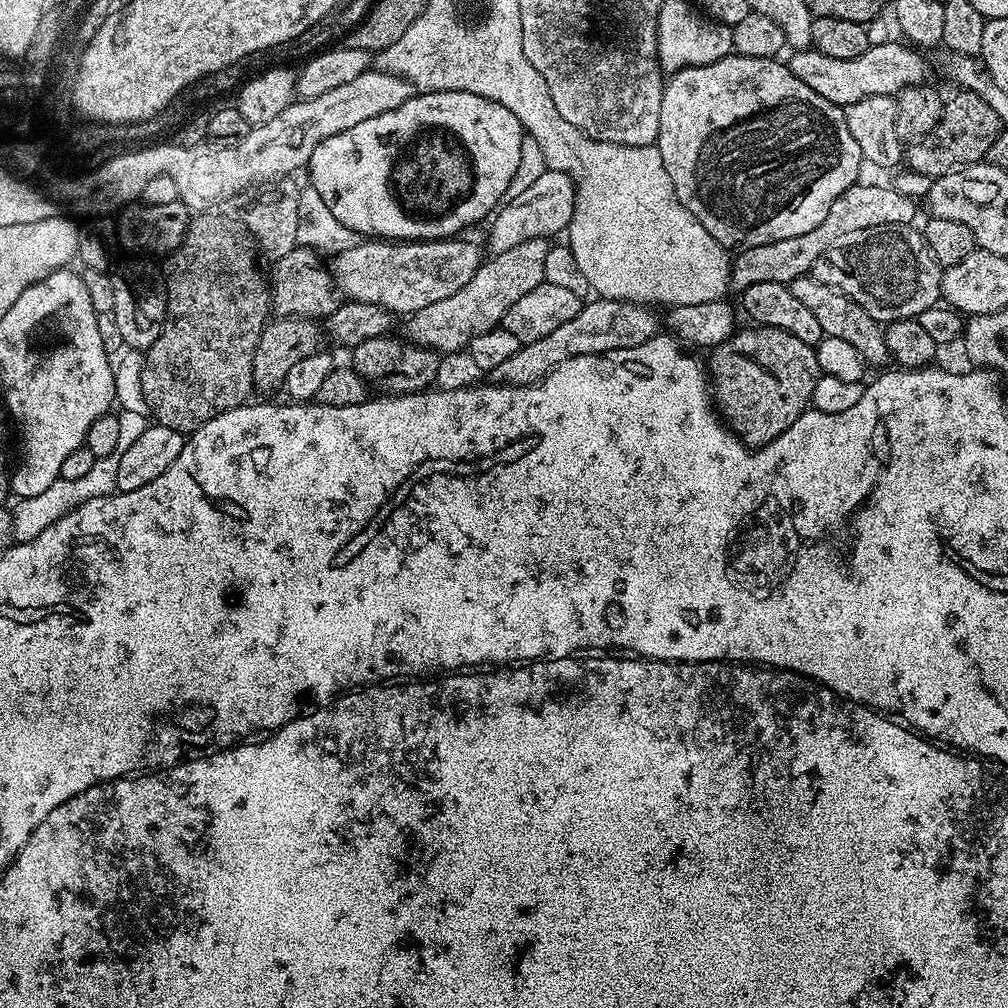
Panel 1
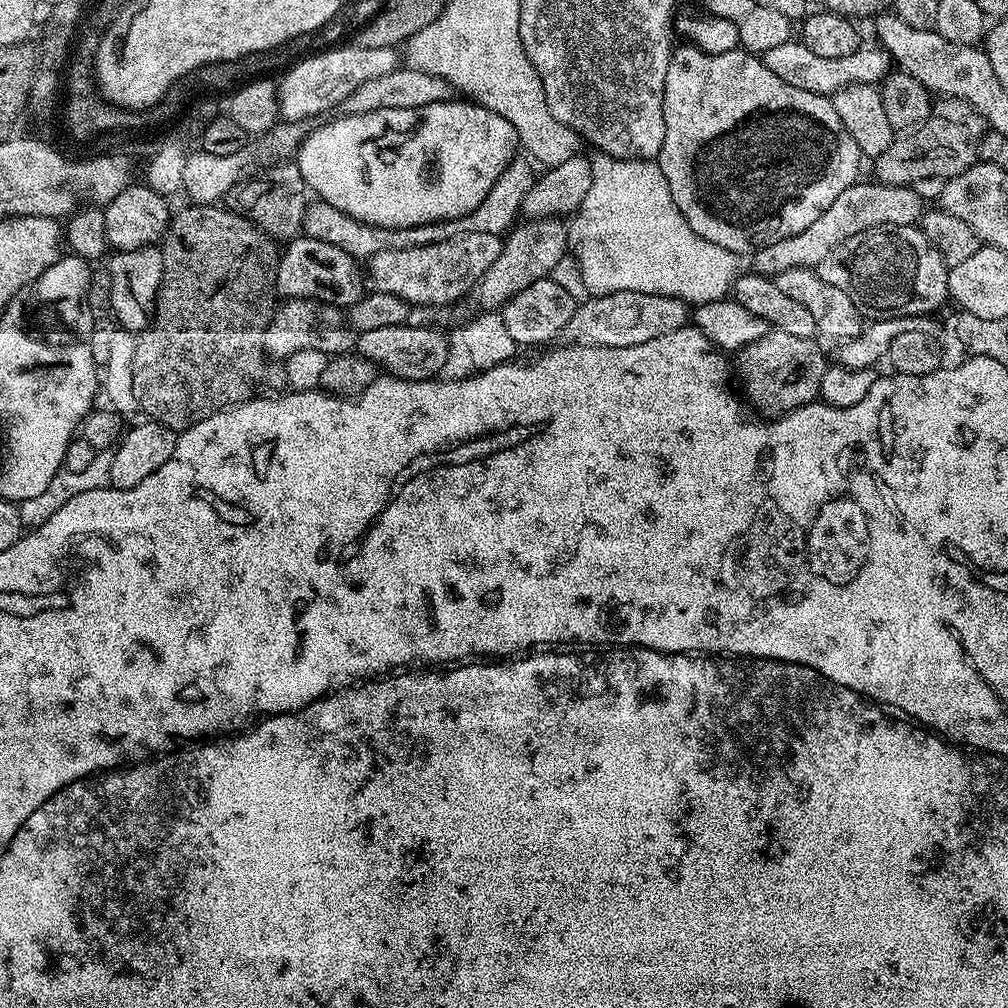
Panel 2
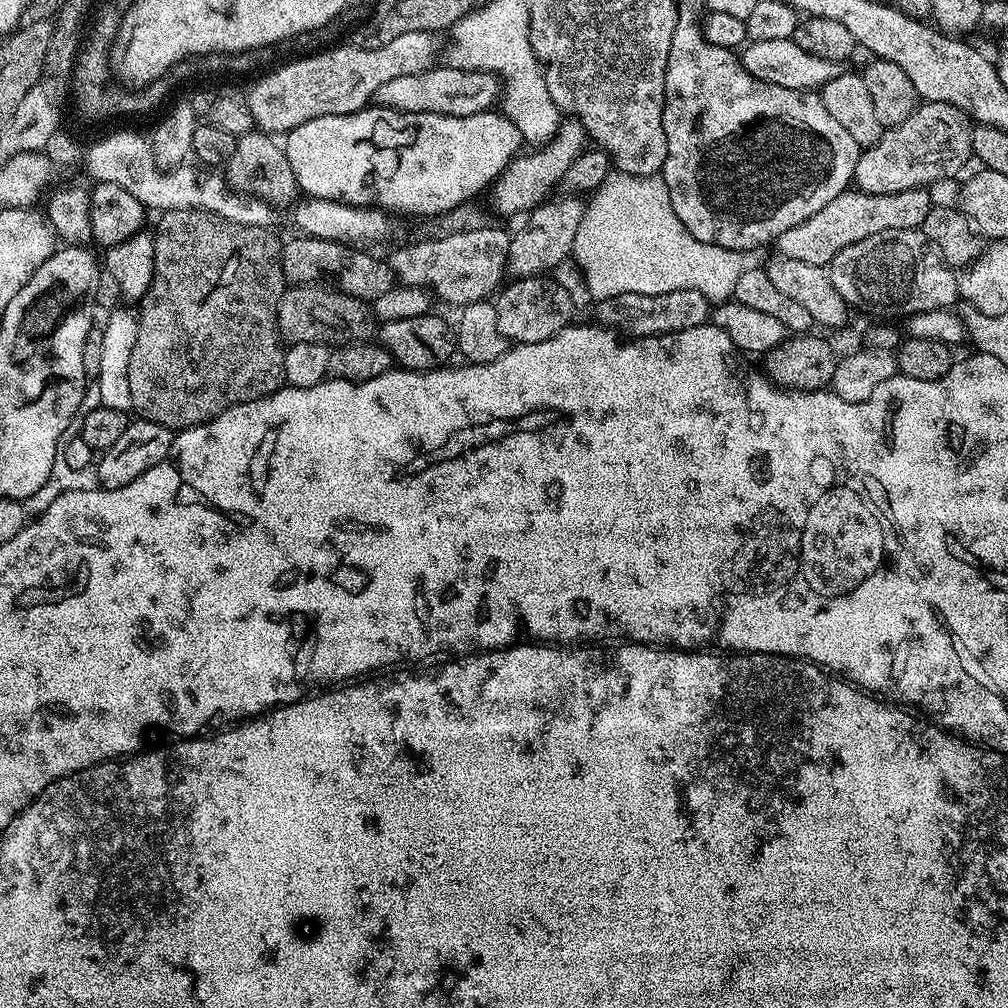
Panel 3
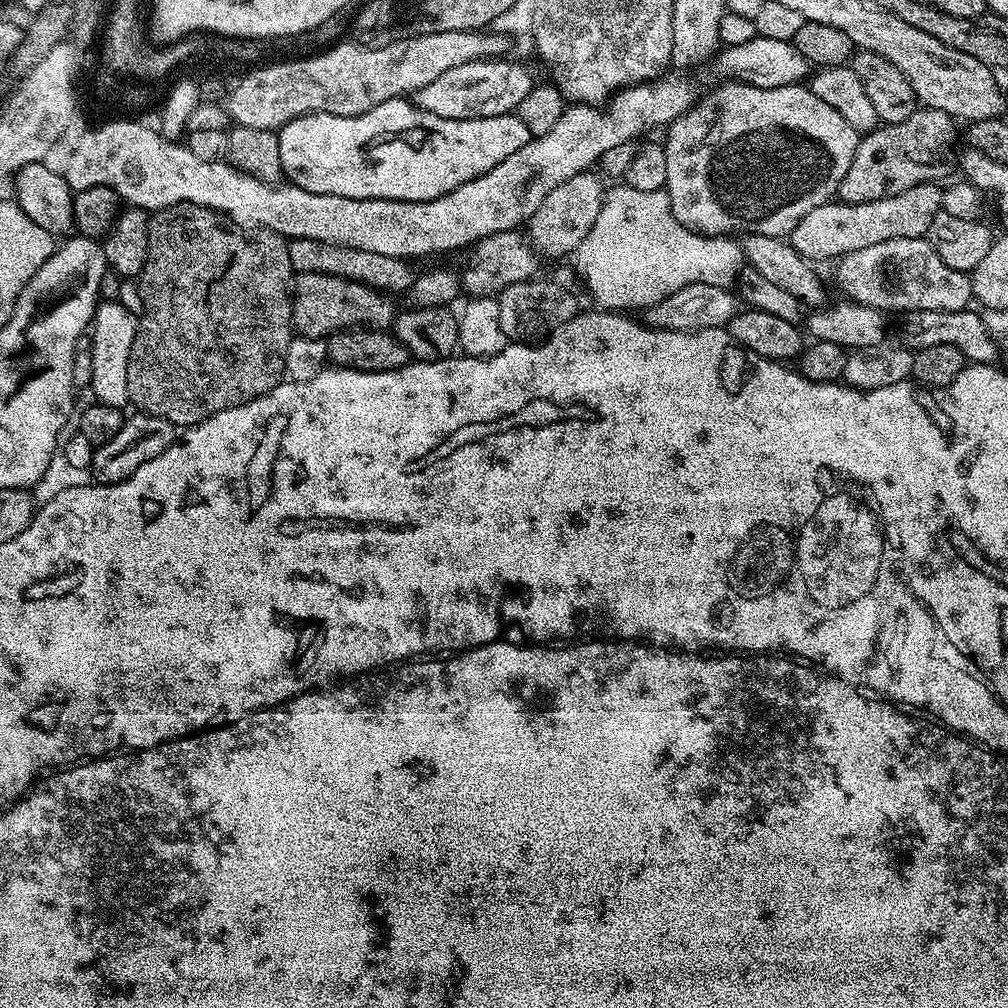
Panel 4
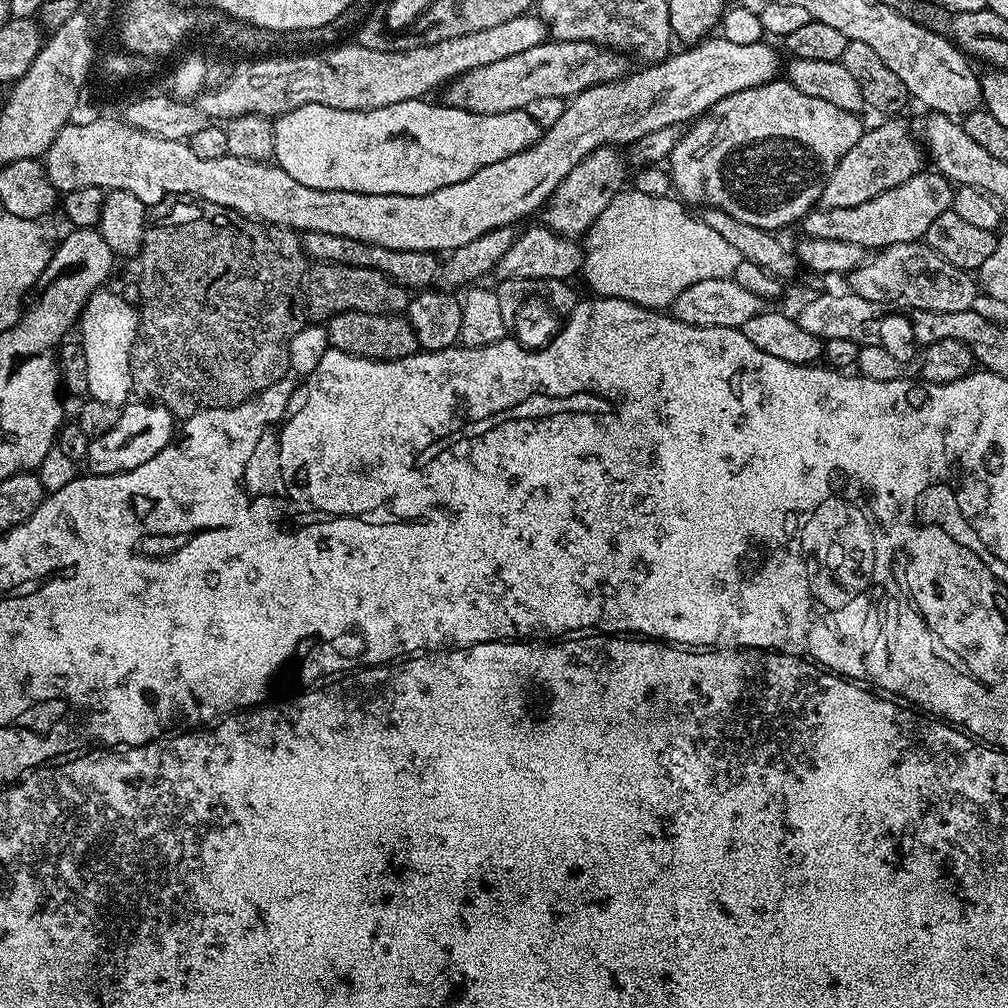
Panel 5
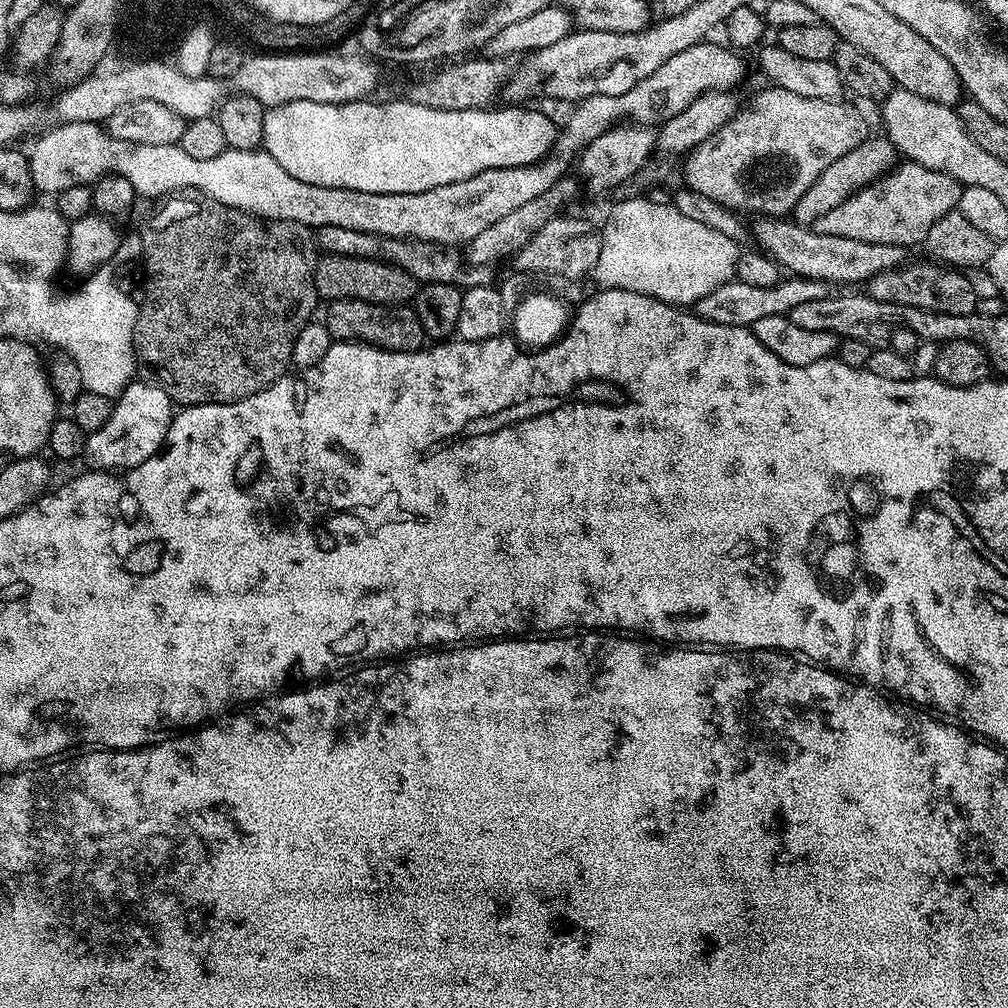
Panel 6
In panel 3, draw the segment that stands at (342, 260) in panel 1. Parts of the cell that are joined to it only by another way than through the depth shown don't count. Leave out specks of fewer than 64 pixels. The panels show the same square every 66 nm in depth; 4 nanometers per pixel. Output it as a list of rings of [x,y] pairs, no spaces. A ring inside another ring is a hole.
[[[468,226],[459,232],[450,233],[447,236],[427,238],[428,240],[412,244],[409,248],[398,249],[393,256],[390,256],[390,263],[392,271],[398,277],[399,283],[406,286],[427,288],[434,293],[437,301],[445,300],[448,304],[456,304],[455,306],[473,304],[479,300],[491,297],[501,287],[502,281],[505,279],[512,238],[509,229],[474,227]]]

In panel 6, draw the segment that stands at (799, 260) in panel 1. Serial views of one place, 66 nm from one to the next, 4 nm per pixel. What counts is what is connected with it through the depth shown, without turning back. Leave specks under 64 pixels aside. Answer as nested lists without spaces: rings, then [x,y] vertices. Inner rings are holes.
[[[900,162],[887,175],[818,218],[814,227],[822,234],[858,238],[858,242],[920,246],[924,244],[926,234],[930,234],[930,226],[934,226],[942,214],[959,209],[961,187],[957,180],[950,178],[950,174],[930,170],[921,164]]]

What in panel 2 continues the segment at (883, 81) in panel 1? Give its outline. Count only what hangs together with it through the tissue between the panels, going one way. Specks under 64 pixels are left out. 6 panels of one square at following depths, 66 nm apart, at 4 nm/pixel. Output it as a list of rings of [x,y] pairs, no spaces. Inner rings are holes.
[[[789,42],[763,53],[762,59],[764,65],[774,70],[778,78],[782,78],[782,82],[790,82],[790,86],[798,86],[829,98],[851,84],[879,85],[893,67],[891,56],[879,46],[862,46],[854,54],[846,54],[846,58],[818,58],[818,54],[806,50],[804,44]]]

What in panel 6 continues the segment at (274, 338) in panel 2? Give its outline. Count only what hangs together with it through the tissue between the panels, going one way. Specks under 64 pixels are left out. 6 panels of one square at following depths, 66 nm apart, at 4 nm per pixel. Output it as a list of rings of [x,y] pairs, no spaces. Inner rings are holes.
[[[321,255],[314,270],[314,286],[325,301],[361,300],[375,304],[404,306],[418,296],[418,282],[406,270],[381,260],[370,258],[346,258],[345,256]]]

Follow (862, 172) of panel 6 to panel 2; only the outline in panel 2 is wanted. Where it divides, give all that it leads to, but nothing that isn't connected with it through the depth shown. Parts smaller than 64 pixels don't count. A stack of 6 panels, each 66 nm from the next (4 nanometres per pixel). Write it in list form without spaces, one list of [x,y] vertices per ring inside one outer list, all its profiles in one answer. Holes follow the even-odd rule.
[[[941,97],[919,127],[895,137],[887,150],[875,157],[875,179],[882,184],[912,186],[919,178],[957,176],[977,163],[981,138],[987,130],[984,118],[965,99]]]

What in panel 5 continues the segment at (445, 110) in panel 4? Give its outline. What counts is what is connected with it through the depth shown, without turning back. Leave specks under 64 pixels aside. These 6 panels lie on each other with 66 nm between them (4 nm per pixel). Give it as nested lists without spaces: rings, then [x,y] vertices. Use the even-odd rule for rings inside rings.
[[[549,39],[543,44],[533,46],[531,50],[522,50],[522,54],[502,58],[502,62],[490,62],[490,66],[478,66],[474,70],[455,76],[443,89],[445,92],[442,100],[450,108],[461,108],[478,114],[502,114],[519,108],[527,110],[530,102],[535,100],[558,98],[567,101],[582,90],[592,88],[596,84],[619,80],[629,71],[628,60],[629,57],[625,53],[617,52],[614,48],[606,48],[603,44]]]

